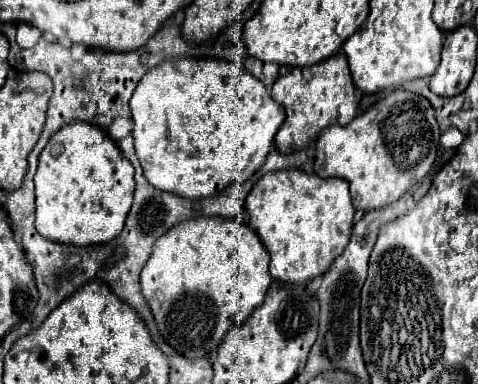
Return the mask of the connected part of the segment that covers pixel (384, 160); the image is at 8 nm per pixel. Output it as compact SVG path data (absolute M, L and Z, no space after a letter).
M395 90L347 126L327 126L327 130L319 134L315 174L321 178L337 176L347 180L357 210L369 212L383 208L399 200L429 174L439 148L439 136L441 130L427 98Z

